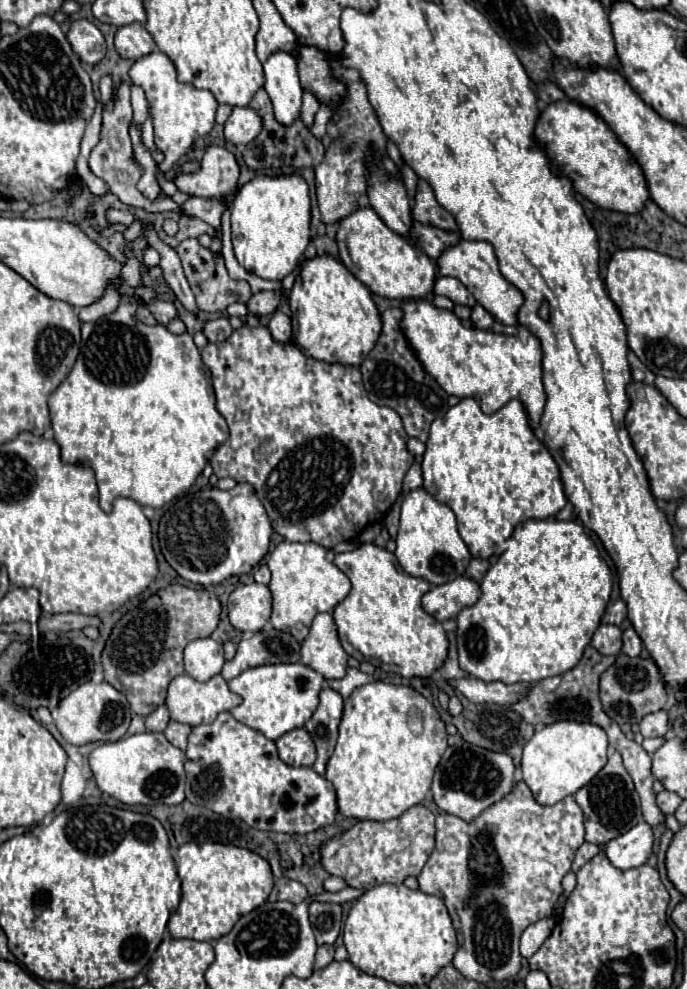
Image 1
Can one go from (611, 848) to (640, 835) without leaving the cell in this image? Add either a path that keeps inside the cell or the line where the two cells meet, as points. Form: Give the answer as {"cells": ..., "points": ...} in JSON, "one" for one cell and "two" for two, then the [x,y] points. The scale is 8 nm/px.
{"cells":"one","points":[[617,860],[637,847]]}

